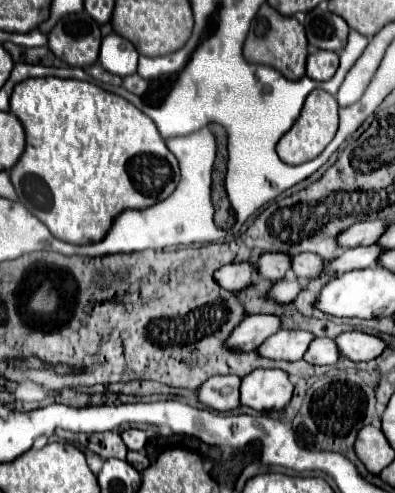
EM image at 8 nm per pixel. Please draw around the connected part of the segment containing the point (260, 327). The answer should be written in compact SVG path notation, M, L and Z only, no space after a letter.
M255 314L247 316L229 336L227 346L233 350L249 352L253 348L259 348L267 336L273 336L281 328L281 318L271 314Z

